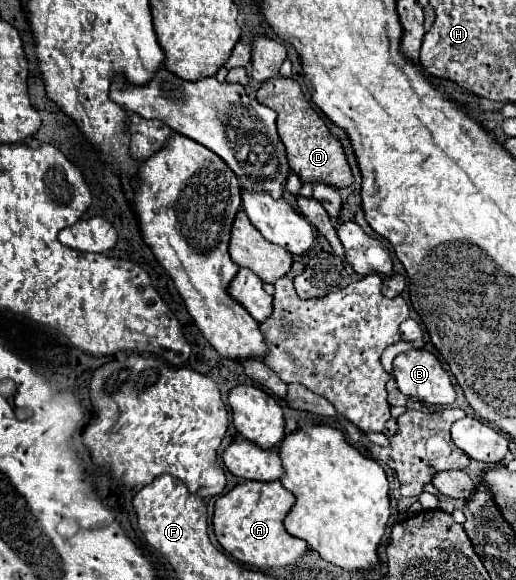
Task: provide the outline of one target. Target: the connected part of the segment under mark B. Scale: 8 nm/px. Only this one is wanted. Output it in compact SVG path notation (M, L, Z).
M408 350L394 358L394 380L398 390L424 404L448 406L456 392L448 372L428 350Z

